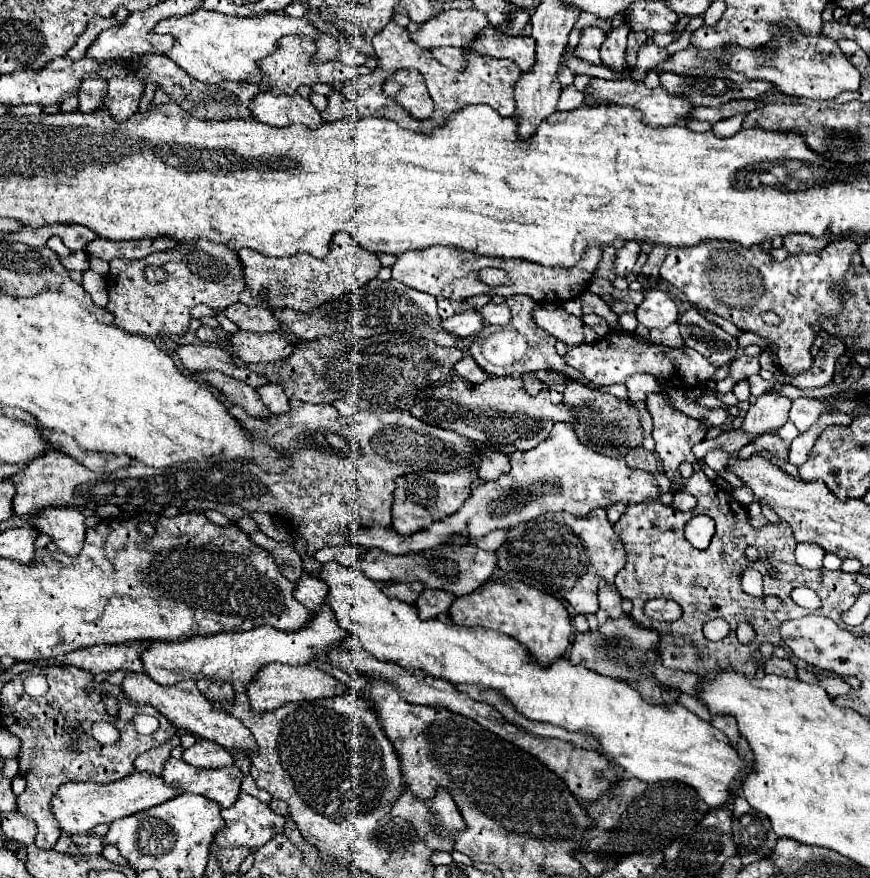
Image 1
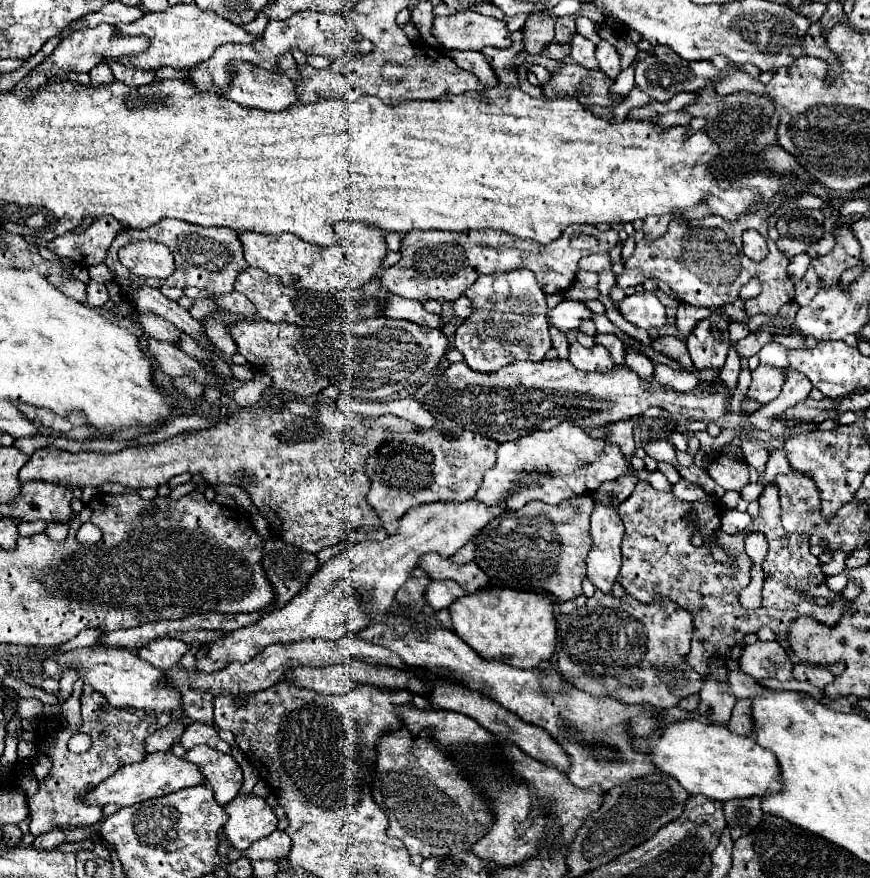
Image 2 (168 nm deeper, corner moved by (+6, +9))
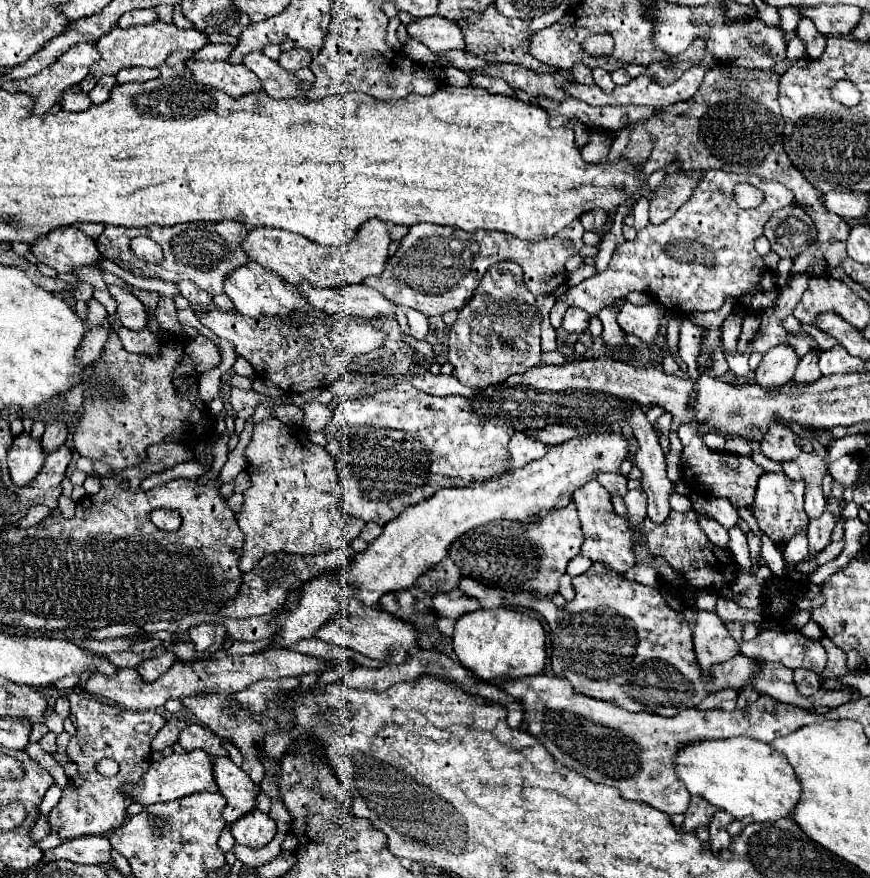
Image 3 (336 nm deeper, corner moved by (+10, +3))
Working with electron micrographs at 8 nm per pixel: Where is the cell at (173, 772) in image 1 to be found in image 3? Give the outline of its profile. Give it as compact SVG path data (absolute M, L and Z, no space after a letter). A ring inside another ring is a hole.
M214 757L214 777L220 793L228 799L224 809L224 819L228 823L234 823L256 809L260 785L256 785L248 773L234 765L230 757Z

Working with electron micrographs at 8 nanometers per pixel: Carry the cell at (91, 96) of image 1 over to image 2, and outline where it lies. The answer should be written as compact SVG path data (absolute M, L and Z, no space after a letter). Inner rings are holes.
M100 63L100 65L96 65L94 69L90 69L88 75L90 75L90 79L92 79L92 85L108 85L108 83L114 81L112 71L110 71L110 67L108 67L106 63Z

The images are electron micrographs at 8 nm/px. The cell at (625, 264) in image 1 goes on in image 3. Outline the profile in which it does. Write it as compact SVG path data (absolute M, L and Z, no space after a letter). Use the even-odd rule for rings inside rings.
M580 219L560 229L552 239L540 243L520 241L514 235L502 231L460 231L458 227L442 227L420 223L412 225L404 235L400 249L388 259L386 269L378 277L368 277L364 285L380 291L388 301L416 309L424 315L444 315L452 309L462 309L474 295L482 275L490 265L510 259L524 271L524 283L532 295L550 295L556 287L566 281L564 261L570 255L578 255L584 227ZM564 239L572 241L572 247L564 247Z

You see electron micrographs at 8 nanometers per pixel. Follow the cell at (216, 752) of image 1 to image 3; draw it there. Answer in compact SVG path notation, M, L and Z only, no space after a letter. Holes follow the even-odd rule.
M188 725L182 733L178 743L186 749L204 749L206 753L214 755L214 757L226 757L228 751L222 747L222 739L218 735L214 735L208 727L204 725Z

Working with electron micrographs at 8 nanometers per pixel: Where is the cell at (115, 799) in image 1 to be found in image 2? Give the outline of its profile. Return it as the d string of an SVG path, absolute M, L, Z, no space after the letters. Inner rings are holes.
M160 751L160 753L146 755L146 759L140 763L122 765L112 777L104 779L100 785L96 785L92 791L88 791L82 797L82 803L96 805L96 807L114 803L118 807L126 807L126 805L134 805L134 803L140 803L146 799L154 799L160 795L180 791L184 787L194 787L200 783L202 783L202 775L194 763L188 763L182 757L176 757L172 751Z

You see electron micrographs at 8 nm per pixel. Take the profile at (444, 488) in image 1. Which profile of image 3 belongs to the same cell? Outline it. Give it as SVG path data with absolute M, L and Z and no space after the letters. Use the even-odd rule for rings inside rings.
M402 381L374 395L342 401L328 421L324 435L342 483L340 511L362 521L386 525L406 507L430 499L444 487L466 487L472 479L488 479L508 467L508 441L516 429L502 419L478 415L468 397L434 397Z

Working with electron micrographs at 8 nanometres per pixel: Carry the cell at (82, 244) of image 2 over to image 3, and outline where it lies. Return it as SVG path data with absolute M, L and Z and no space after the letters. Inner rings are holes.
M60 227L30 245L34 257L58 273L66 267L94 265L98 261L98 249L94 239L86 237L78 227Z

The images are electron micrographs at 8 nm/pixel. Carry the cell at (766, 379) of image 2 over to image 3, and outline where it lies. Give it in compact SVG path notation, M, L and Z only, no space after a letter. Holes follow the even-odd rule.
M790 343L776 345L764 353L764 359L754 373L754 379L766 389L778 389L792 379L798 361L800 355L796 355Z

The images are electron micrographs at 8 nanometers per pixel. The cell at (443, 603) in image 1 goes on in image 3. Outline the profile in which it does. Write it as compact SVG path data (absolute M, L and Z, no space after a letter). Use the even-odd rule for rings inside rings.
M454 589L450 593L438 593L434 597L434 609L440 617L452 617L458 619L466 613L472 613L476 609L482 609L480 603L472 597L468 597L466 593L462 593L460 589Z

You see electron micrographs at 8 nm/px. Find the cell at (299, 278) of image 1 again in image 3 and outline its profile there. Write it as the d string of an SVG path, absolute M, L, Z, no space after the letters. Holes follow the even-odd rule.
M368 219L358 229L356 239L342 247L324 247L312 243L302 235L276 227L260 227L260 229L256 227L242 241L242 247L250 255L250 259L258 261L268 271L276 271L290 285L308 281L314 287L354 285L362 283L370 275L380 275L380 271L384 271L384 265L388 261L388 245L390 245L390 231L386 223L380 223L380 219Z

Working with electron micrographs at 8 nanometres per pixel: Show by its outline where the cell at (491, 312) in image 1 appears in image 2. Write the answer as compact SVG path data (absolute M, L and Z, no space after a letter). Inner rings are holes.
M464 295L464 297L458 297L456 301L454 301L454 313L456 313L456 317L460 317L460 319L468 319L470 317L470 313L472 313L472 301Z

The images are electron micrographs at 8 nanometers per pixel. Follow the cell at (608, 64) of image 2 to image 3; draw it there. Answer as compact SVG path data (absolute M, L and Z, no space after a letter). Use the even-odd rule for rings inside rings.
M592 69L592 77L594 77L594 83L604 91L604 93L612 93L614 91L614 81L610 79L610 73L604 71L604 69Z

